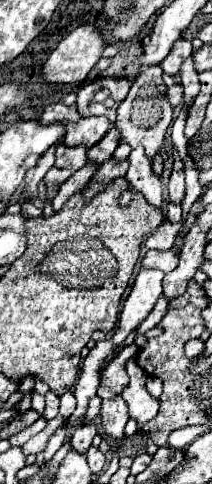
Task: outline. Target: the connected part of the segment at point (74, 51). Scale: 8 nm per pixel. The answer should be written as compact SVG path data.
M93 24L75 28L49 54L41 68L45 84L79 84L87 78L91 68L99 62L105 42Z

